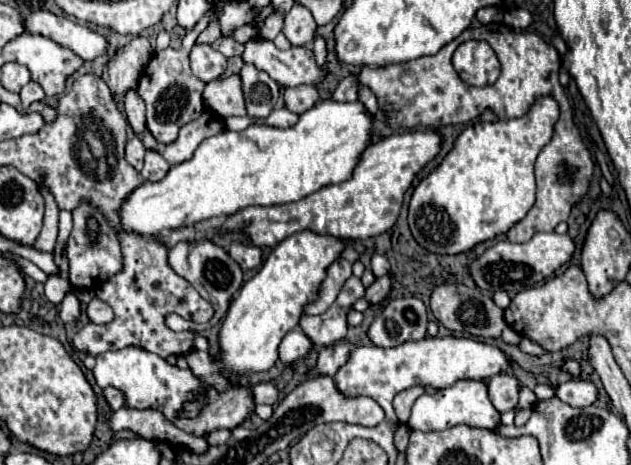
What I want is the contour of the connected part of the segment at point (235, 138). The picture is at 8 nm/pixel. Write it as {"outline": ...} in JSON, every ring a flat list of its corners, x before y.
{"outline":[[323,100,299,116,299,122,291,128,275,128,267,124,251,124,243,132,225,130,201,142,195,156,179,166,171,166,163,182,143,182,139,190,127,198,121,206,121,222,125,230,133,230,143,236,159,234,163,228,173,230,189,226,213,216,235,214,247,206,273,206,297,202,323,186,341,184,353,176,365,148,371,144,373,116,365,110,363,102,333,102]]}

